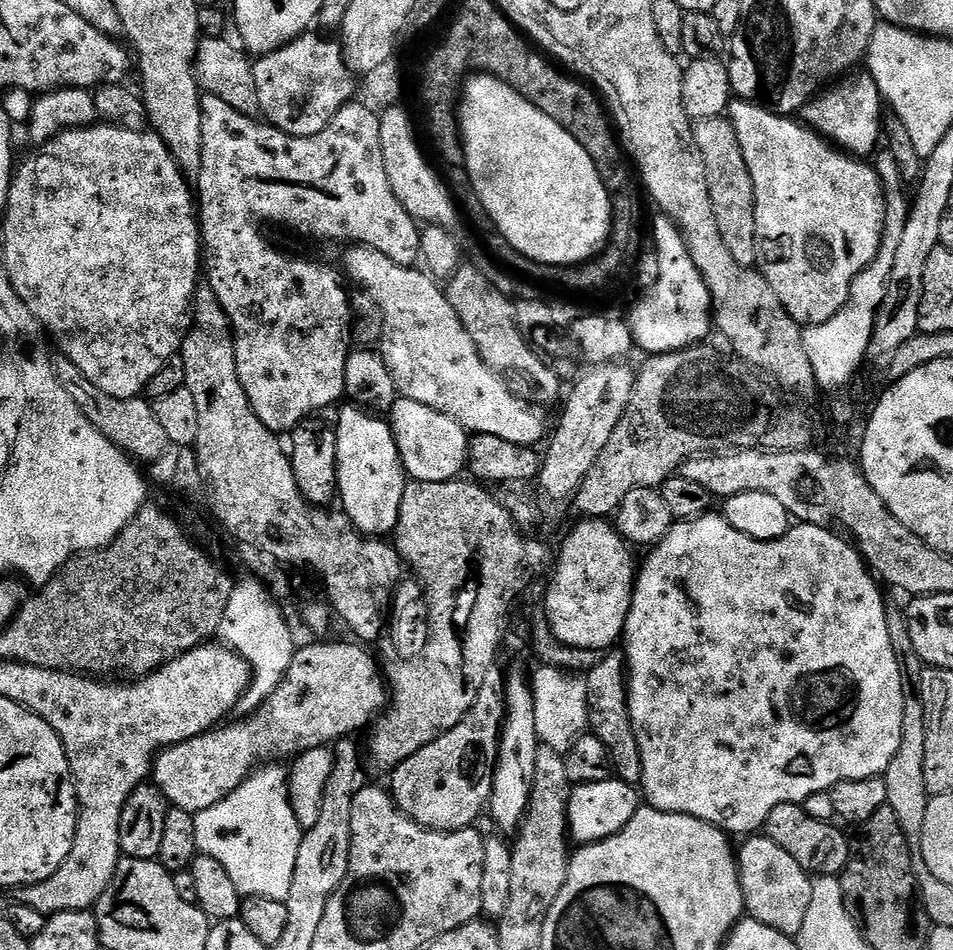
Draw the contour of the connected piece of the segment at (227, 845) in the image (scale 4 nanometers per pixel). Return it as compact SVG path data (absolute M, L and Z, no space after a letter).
M261 766L248 777L234 794L222 802L210 806L210 810L195 813L194 838L199 855L214 858L214 862L226 868L226 874L234 881L241 897L261 896L284 901L290 894L290 878L294 878L294 858L298 858L298 846L304 832L292 809L288 796L288 772L280 766Z

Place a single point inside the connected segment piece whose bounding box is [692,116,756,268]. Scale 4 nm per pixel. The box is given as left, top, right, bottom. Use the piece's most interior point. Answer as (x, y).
(728, 178)

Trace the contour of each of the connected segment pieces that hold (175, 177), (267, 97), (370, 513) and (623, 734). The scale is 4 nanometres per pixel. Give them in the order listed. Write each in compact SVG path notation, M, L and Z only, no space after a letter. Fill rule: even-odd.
M97 122L86 128L70 128L60 133L55 140L49 140L36 153L15 169L8 195L8 211L3 213L4 256L6 274L18 294L18 298L28 307L30 314L39 322L41 329L60 347L59 351L98 390L108 396L130 400L139 397L144 387L162 370L162 366L177 355L182 347L182 333L186 321L194 308L194 297L202 280L202 241L198 219L198 200L190 187L189 177L181 172L174 162L170 150L162 142L155 130L140 131L126 128L115 122Z
M312 35L299 36L252 65L263 119L288 136L313 136L326 130L338 110L355 97L358 80L346 66L344 49L335 39Z
M355 406L347 407L348 408L341 407L339 409L339 411L341 410L340 417L338 417L337 420L334 420L334 431L336 434L336 487L338 489L338 500L341 500L341 502L344 503L344 505L342 505L342 511L357 532L368 538L384 538L387 537L387 532L388 535L395 533L398 514L400 513L400 507L402 506L402 494L404 493L404 485L406 483L406 473L403 463L400 460L399 448L395 444L395 434L392 432L392 425L387 419L381 418L379 415L371 412L365 412L362 408Z
M612 650L601 655L600 660L586 675L588 690L588 728L591 735L596 736L606 746L612 759L615 775L633 786L640 784L642 760L638 750L638 742L634 734L634 726L628 713L628 673L626 657L623 651Z

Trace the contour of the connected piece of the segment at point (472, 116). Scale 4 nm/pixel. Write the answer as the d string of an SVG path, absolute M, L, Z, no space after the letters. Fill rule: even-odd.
M476 74L463 85L462 99L458 104L458 132L462 137L464 146L464 163L466 173L468 172L468 180L472 183L471 191L482 202L482 206L494 222L494 226L498 226L502 238L506 238L506 242L510 242L510 246L514 246L514 250L518 254L530 258L536 264L551 266L553 269L555 269L554 267L561 267L560 269L568 270L573 266L580 266L576 264L582 263L583 260L590 259L599 250L600 243L602 243L602 248L605 241L609 239L612 230L614 204L602 182L602 178L598 174L598 170L594 166L594 162L590 158L590 154L586 154L586 150L582 150L579 142L562 126L558 126L558 122L554 122L554 118L542 114L542 110L538 110L538 106L534 106L529 100L522 98L522 94L515 92L506 82L502 82L497 76Z

